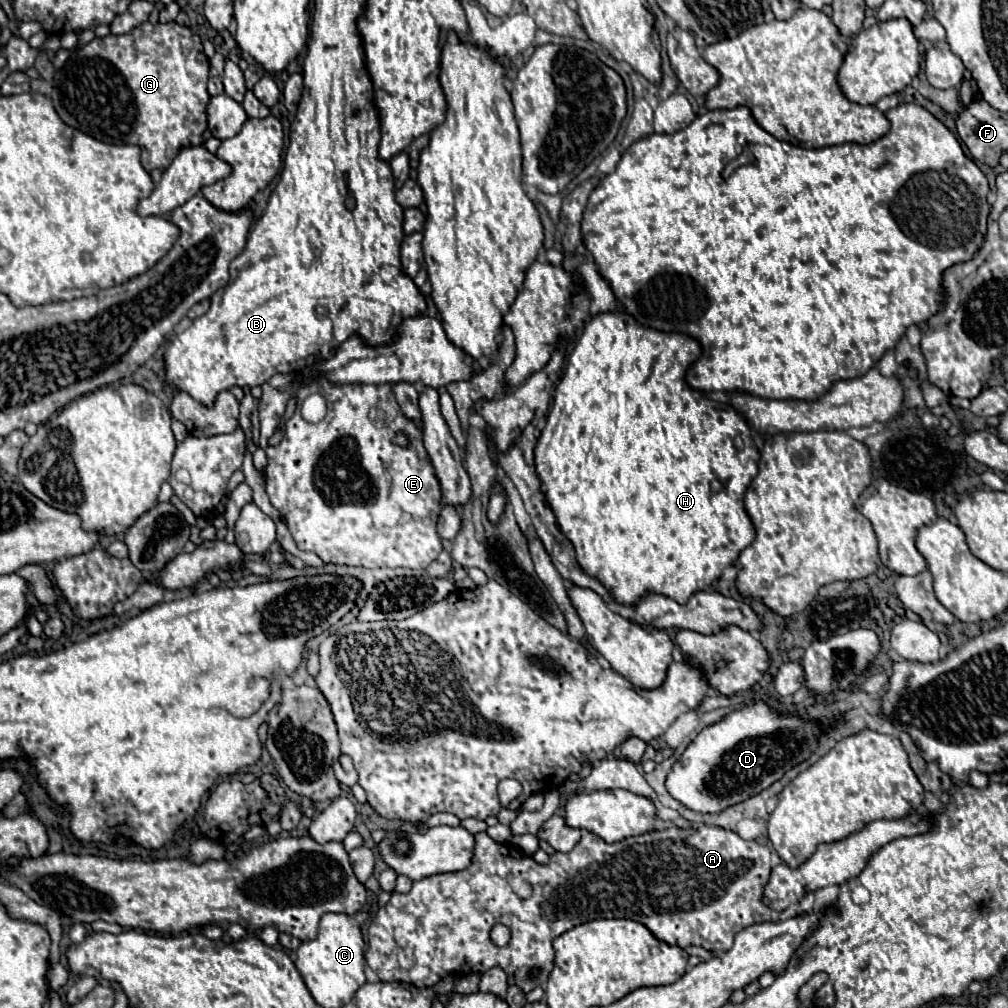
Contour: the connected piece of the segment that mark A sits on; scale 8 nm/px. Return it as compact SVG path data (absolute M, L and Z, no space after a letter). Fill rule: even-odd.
M701 825L697 829L659 829L611 845L591 831L583 829L581 835L581 841L569 853L553 853L547 865L537 865L515 845L501 845L487 833L477 833L473 863L467 869L415 881L409 893L393 893L389 903L377 909L369 927L369 949L365 951L367 965L381 981L411 983L415 987L433 987L449 973L485 973L499 965L509 975L515 975L517 985L529 993L533 987L545 987L547 983L555 957L553 939L593 919L631 919L643 923L667 945L697 945L713 955L729 951L735 933L741 929L771 919L771 909L761 901L763 887L771 873L771 851L757 841L745 841L733 831L713 825ZM511 875L521 875L533 885L533 895L529 899L519 899L513 893L507 883ZM497 923L507 925L511 931L511 941L505 947L495 947L489 939L489 931ZM533 969L539 969L539 975L533 977Z

